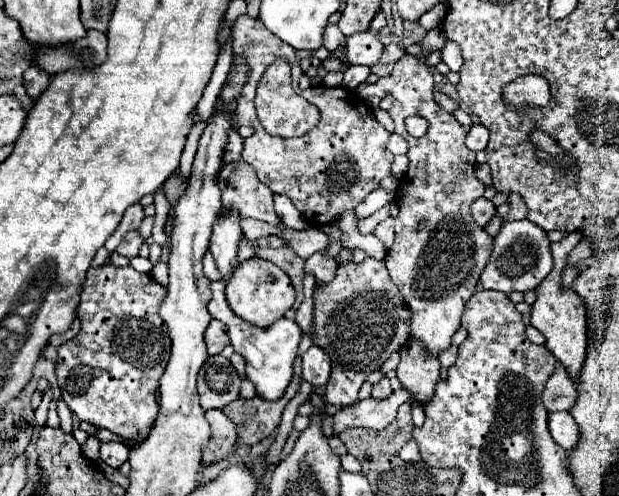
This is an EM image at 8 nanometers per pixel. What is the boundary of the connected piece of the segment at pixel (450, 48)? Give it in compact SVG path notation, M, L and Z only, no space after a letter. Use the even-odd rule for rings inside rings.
M446 41L442 47L442 61L450 67L450 71L460 71L462 67L462 53L460 53L460 45L456 45L454 41Z

